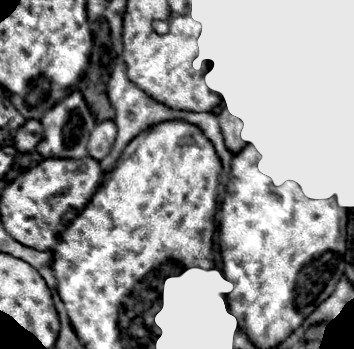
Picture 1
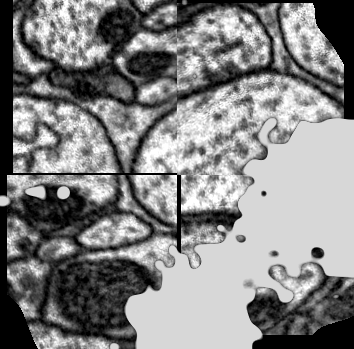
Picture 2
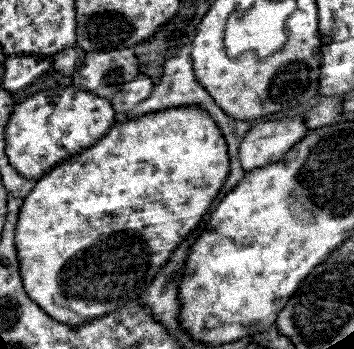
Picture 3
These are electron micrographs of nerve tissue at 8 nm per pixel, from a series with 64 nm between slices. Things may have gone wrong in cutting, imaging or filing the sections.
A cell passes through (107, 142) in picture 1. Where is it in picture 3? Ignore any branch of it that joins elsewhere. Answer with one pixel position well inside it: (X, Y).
(137, 91)

